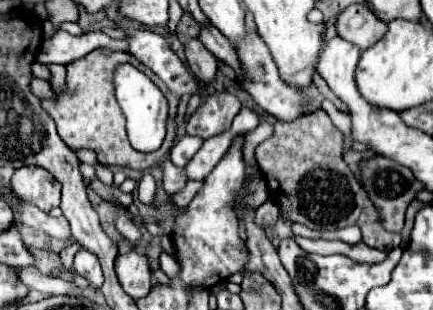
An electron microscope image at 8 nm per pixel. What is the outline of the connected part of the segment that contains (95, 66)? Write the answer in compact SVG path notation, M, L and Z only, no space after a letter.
M100 47L94 49L92 53L88 53L86 57L68 63L68 77L66 77L66 87L64 93L56 95L54 99L42 99L42 107L48 111L48 115L56 121L58 133L62 137L62 141L72 149L90 149L96 153L98 163L106 165L106 167L128 167L134 171L144 171L152 165L156 165L158 161L164 163L164 189L168 195L180 191L186 185L186 175L182 175L182 171L178 167L174 167L168 161L168 151L174 145L174 137L176 137L176 127L174 127L174 117L176 117L176 107L178 107L178 99L174 95L166 95L170 97L170 117L168 117L168 129L166 129L166 139L162 143L160 149L152 151L152 153L140 153L134 151L128 143L126 137L126 129L124 129L124 119L120 113L120 107L114 99L114 91L112 91L112 71L122 65L122 63L132 63L136 69L144 71L162 91L166 91L164 83L150 71L146 69L140 61L136 61L130 53L126 51L112 51L108 47Z

